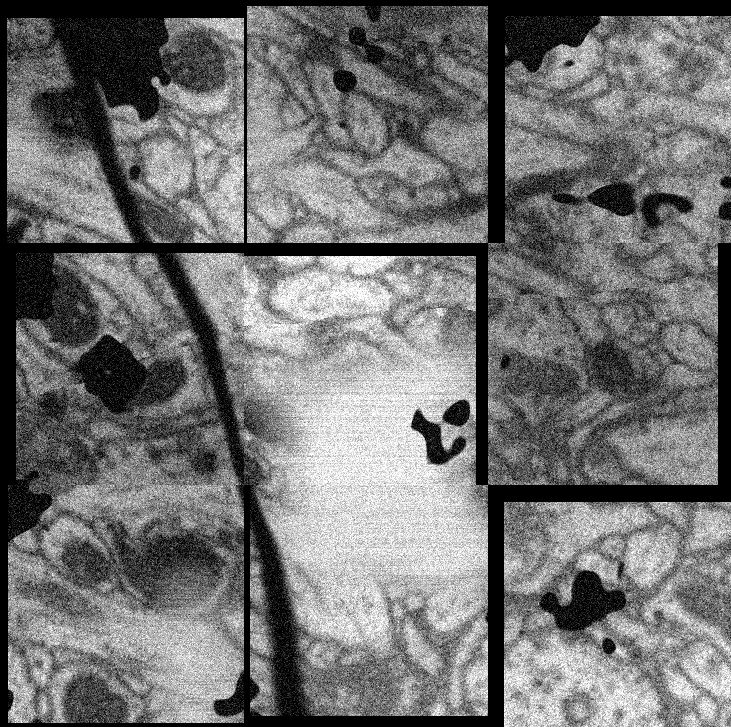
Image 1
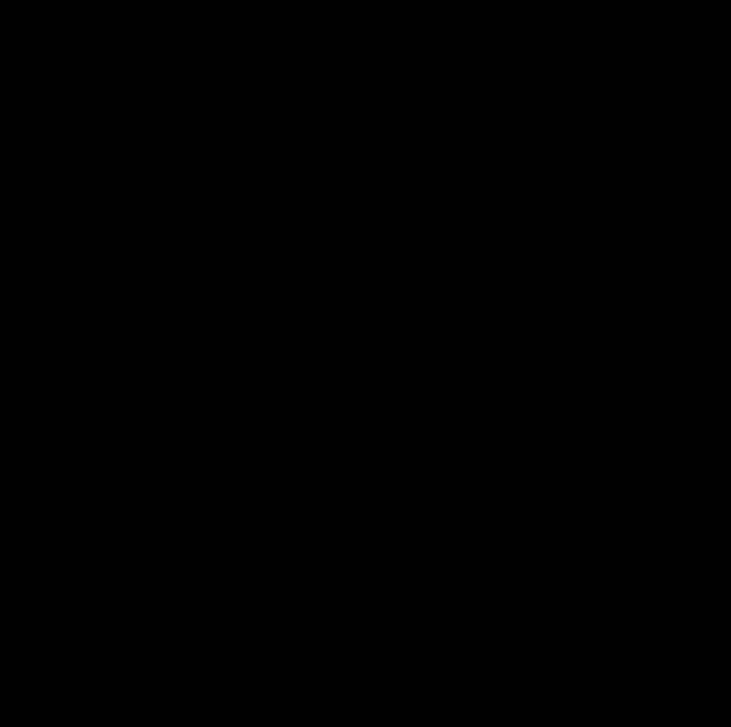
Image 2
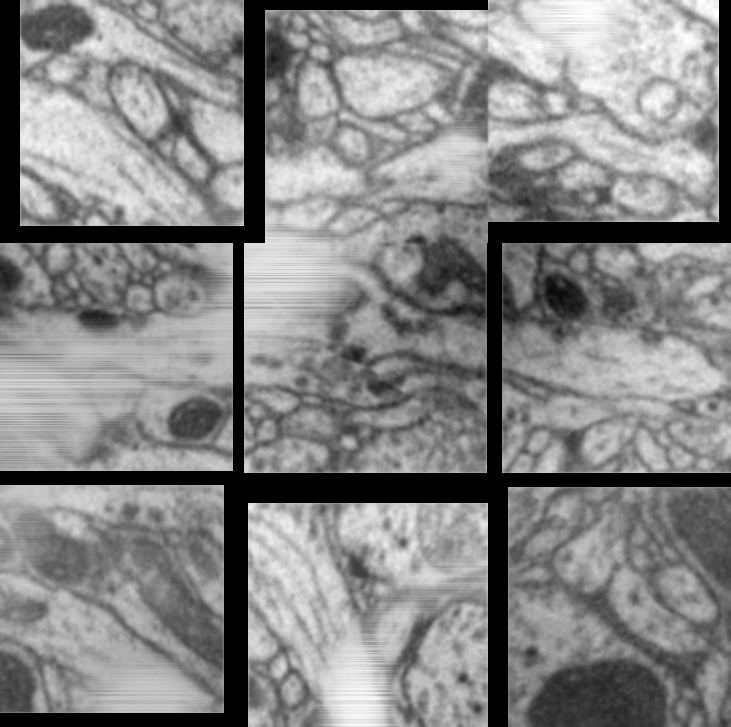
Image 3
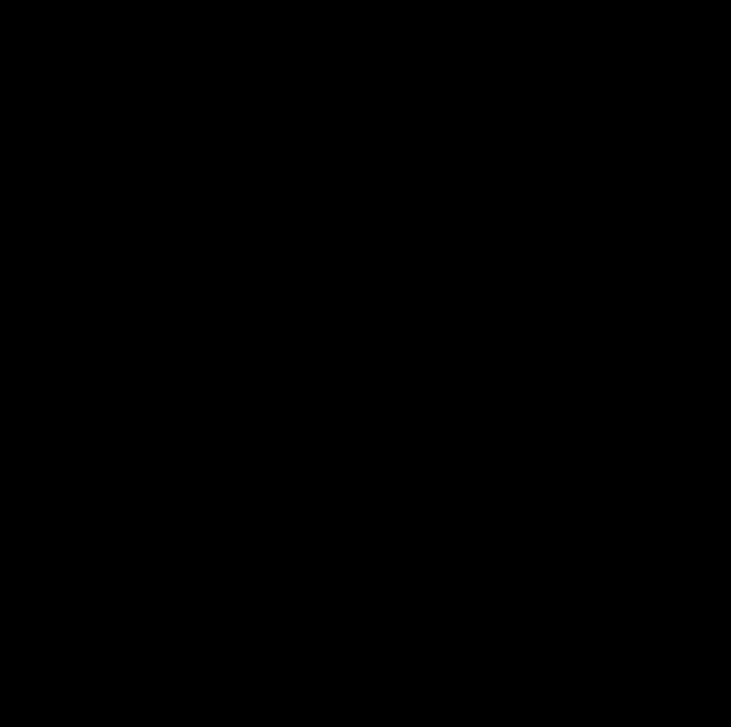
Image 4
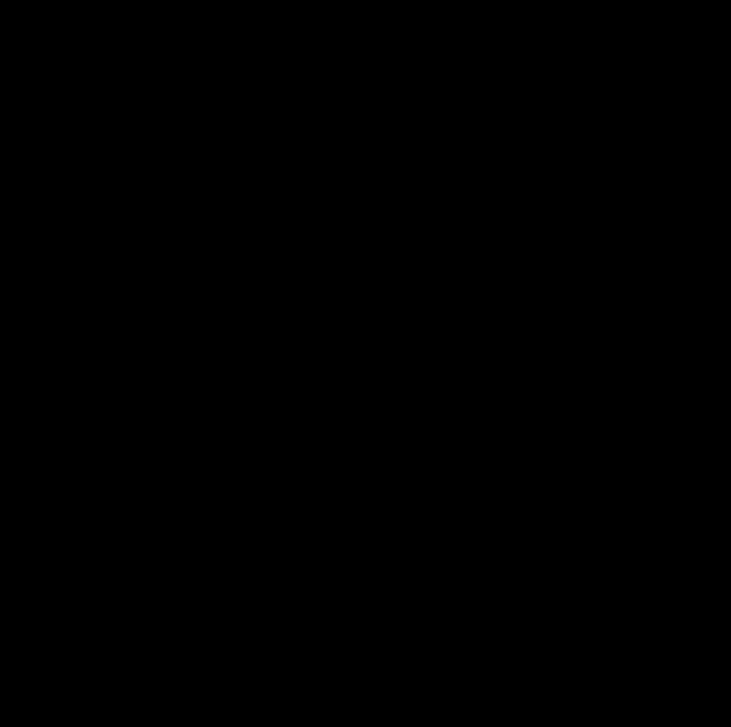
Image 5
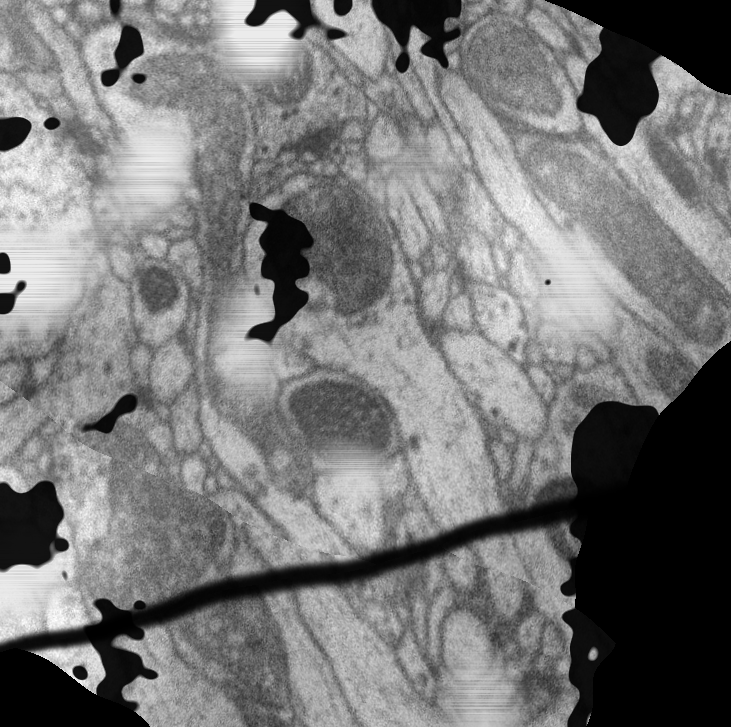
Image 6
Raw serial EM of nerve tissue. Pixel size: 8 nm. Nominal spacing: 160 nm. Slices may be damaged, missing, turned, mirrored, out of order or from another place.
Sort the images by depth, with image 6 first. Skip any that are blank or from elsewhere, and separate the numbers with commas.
6, 1, 3

